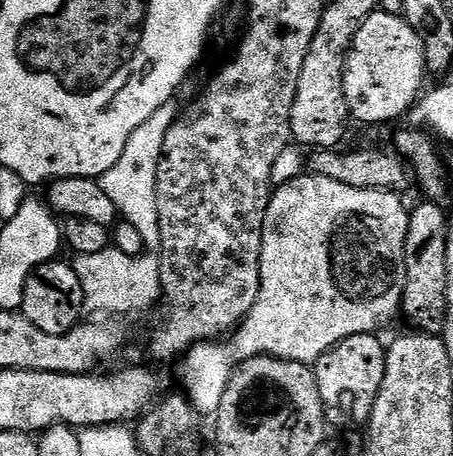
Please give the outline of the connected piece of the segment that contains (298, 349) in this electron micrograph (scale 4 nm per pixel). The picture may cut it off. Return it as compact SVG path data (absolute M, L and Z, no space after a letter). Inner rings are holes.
M308 173L274 190L269 196L263 225L261 288L255 305L251 305L251 313L224 341L197 343L180 360L183 391L198 416L216 416L233 372L248 359L270 355L283 361L313 365L323 353L339 345L339 341L380 332L380 327L387 326L399 315L409 276L405 250L410 208L404 207L401 199L400 194L391 191L351 189L351 185L331 181L331 177Z

